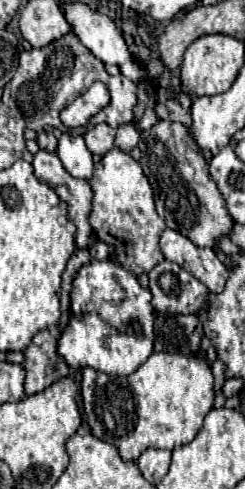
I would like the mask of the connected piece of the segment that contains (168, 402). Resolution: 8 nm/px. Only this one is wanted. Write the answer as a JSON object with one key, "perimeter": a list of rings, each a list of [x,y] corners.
{"perimeter":[[[152,353],[132,375],[114,379],[108,373],[82,369],[82,405],[90,431],[114,445],[124,461],[136,461],[148,447],[174,449],[190,443],[214,403],[214,377],[204,355]]]}

